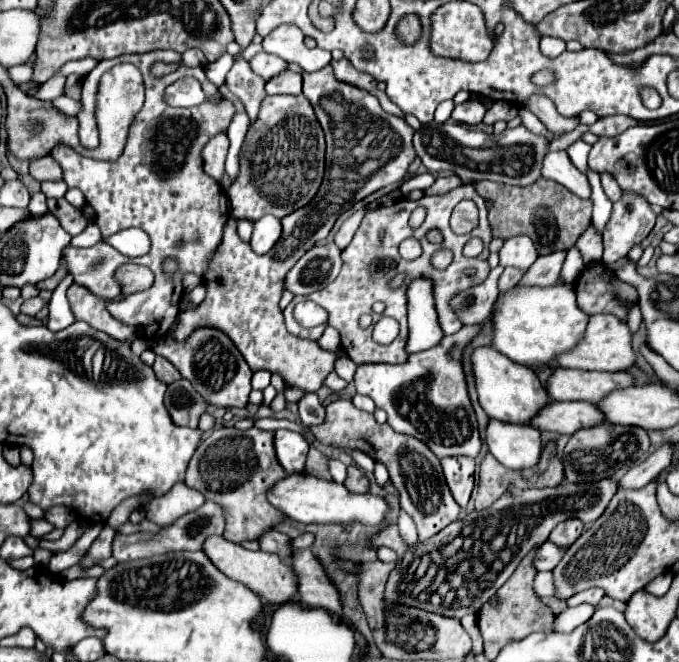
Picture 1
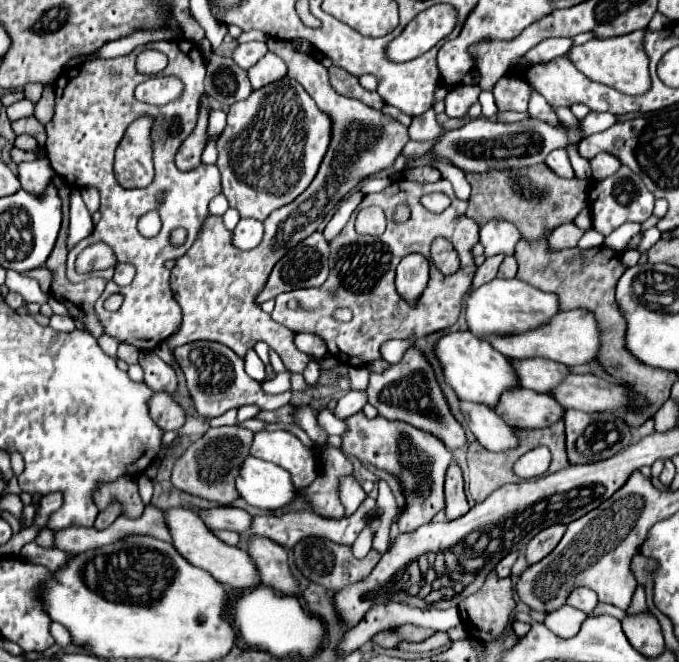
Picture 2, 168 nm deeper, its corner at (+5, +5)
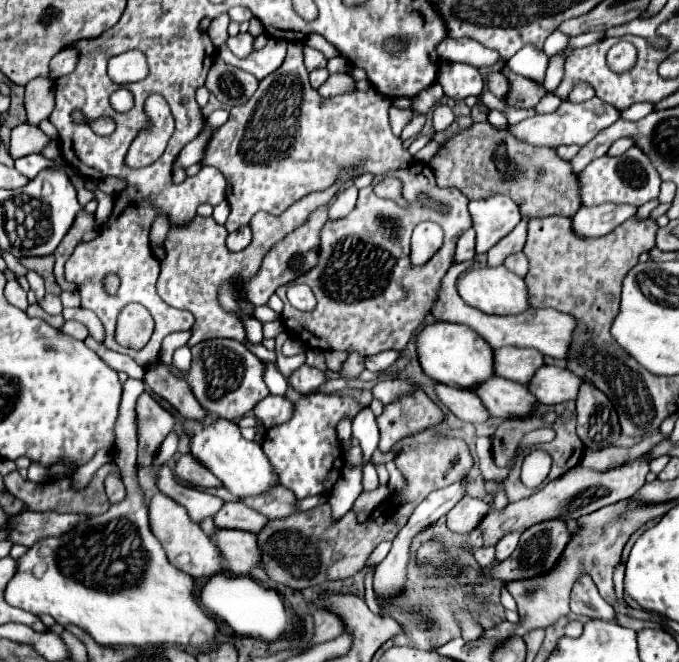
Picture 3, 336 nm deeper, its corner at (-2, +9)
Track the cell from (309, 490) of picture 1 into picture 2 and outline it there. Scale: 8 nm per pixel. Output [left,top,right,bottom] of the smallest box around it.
[235,456,295,512]

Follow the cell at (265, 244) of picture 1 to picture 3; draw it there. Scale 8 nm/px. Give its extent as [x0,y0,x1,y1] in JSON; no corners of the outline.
[226,226,252,252]

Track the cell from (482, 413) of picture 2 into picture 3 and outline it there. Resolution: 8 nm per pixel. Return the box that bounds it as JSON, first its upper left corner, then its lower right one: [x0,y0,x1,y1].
[436,384,490,424]

